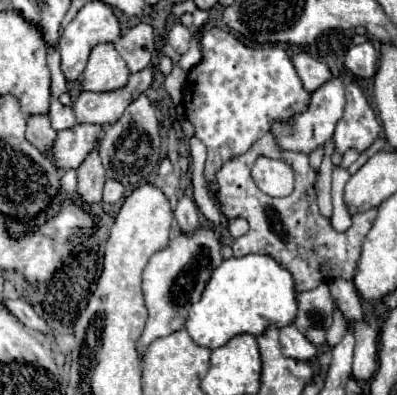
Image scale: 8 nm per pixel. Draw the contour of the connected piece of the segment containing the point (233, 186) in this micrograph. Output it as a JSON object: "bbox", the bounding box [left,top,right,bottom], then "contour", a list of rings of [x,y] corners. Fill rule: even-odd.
{"bbox":[216,132,376,294],"contour":[[[268,132],[246,154],[228,160],[216,174],[216,182],[220,186],[218,202],[222,204],[222,214],[230,220],[242,216],[250,222],[248,234],[232,242],[234,256],[246,256],[246,254],[272,256],[282,268],[286,268],[292,274],[294,288],[298,294],[312,290],[322,282],[330,282],[336,278],[344,278],[344,280],[354,278],[362,238],[368,234],[376,218],[376,208],[352,216],[352,226],[344,234],[336,232],[330,224],[330,218],[322,218],[318,212],[316,190],[314,190],[316,170],[310,168],[308,156],[304,152],[282,150],[274,134]],[[260,154],[266,154],[276,160],[284,160],[292,166],[292,170],[296,172],[296,186],[290,196],[272,198],[254,184],[254,180],[250,178],[250,168]]]}

